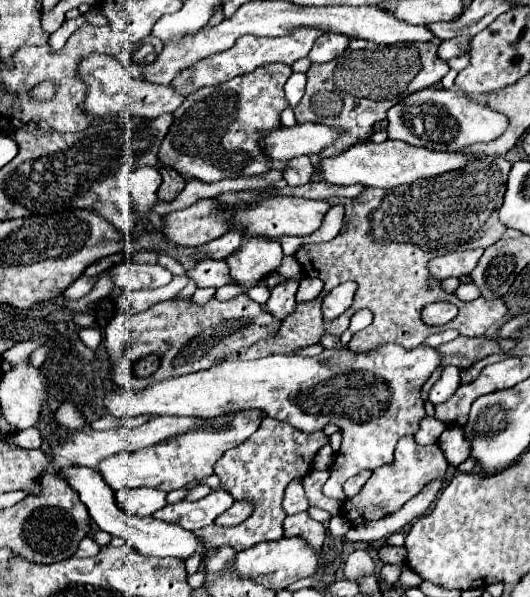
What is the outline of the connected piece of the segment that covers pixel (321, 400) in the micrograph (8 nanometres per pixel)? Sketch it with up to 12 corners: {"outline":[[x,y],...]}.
{"outline":[[424,343],[226,361],[104,397],[116,417],[262,409],[338,425],[324,495],[394,459],[442,357]]}

